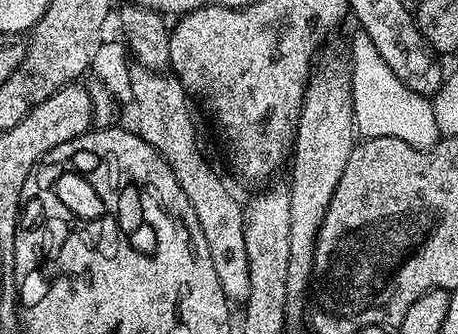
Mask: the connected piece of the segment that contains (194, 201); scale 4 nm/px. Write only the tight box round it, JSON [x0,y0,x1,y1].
[129,65,250,304]

